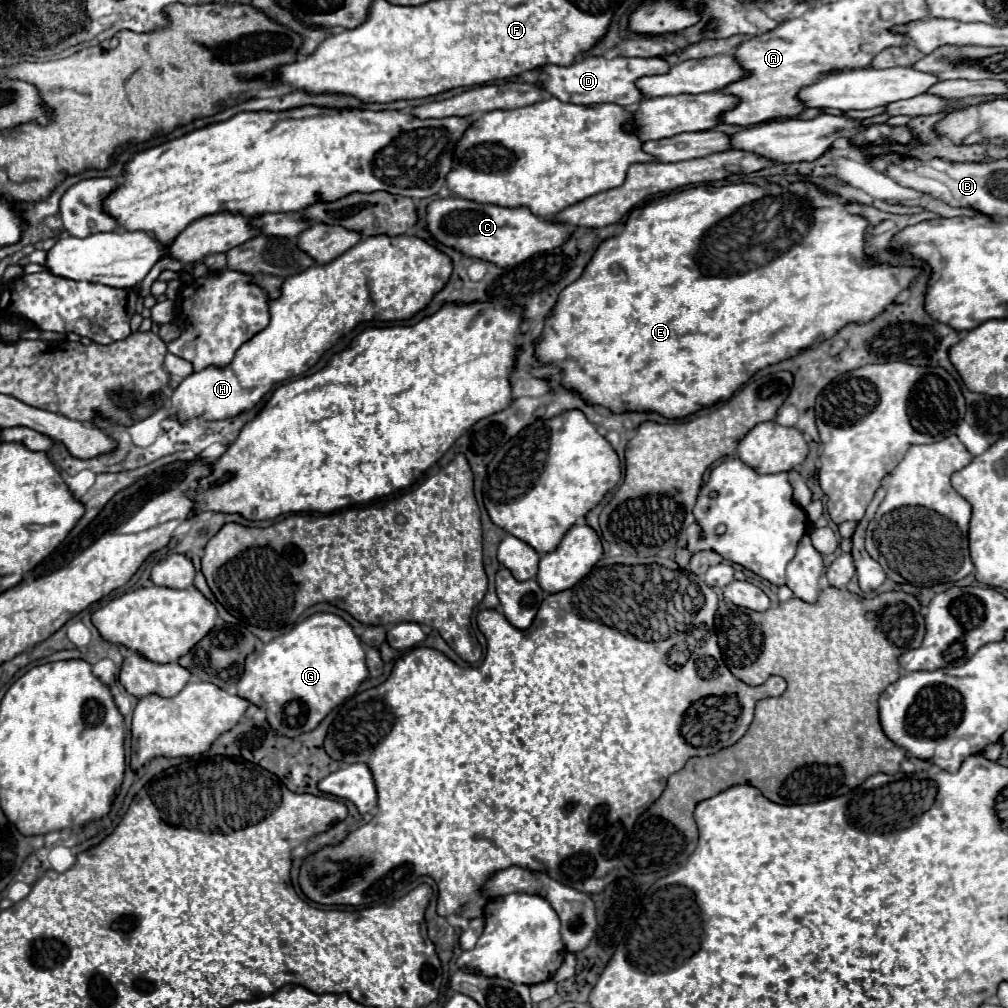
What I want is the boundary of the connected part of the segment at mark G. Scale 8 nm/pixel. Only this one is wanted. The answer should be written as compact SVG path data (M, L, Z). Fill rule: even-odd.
M316 613L298 623L286 635L272 639L260 651L248 655L244 673L238 681L238 697L264 709L266 719L276 735L292 739L302 733L314 731L332 709L336 709L344 699L352 697L358 691L358 685L366 679L366 675L368 669L364 663L364 645L354 635L352 627L332 613Z

